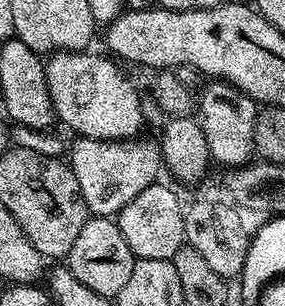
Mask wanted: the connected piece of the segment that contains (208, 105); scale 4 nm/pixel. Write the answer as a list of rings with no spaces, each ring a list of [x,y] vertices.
[[[222,80],[212,81],[204,85],[197,98],[197,121],[201,132],[205,132],[205,140],[209,144],[209,152],[216,163],[230,168],[245,167],[255,154],[253,141],[253,124],[259,115],[260,107],[251,97],[243,94],[236,86]]]

